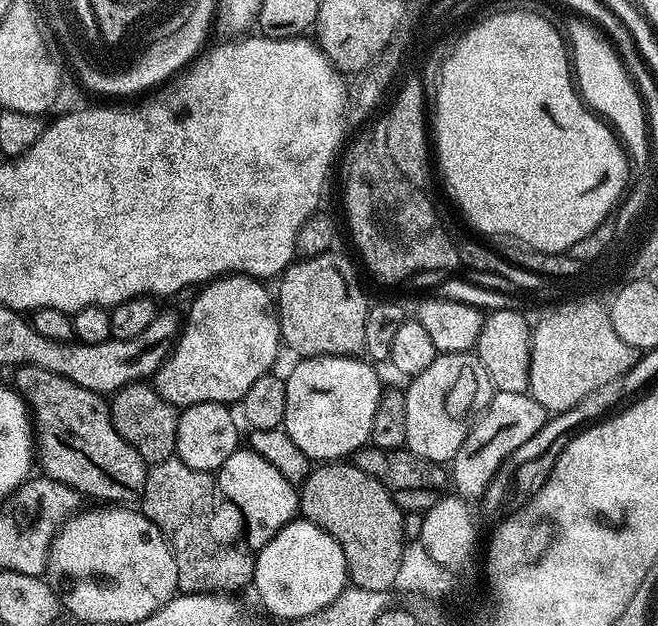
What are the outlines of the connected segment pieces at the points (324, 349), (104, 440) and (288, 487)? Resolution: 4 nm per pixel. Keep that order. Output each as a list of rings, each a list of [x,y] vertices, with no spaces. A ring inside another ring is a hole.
[[[336,250],[323,252],[321,256],[309,256],[297,259],[288,265],[279,277],[280,289],[274,292],[274,307],[280,317],[280,339],[288,344],[300,358],[309,356],[355,356],[364,352],[366,338],[366,314],[370,300],[364,297],[360,289],[360,280],[356,277],[356,268]]]
[[[20,366],[15,372],[14,387],[28,405],[30,423],[34,429],[34,452],[38,457],[39,471],[52,480],[70,486],[77,494],[85,492],[86,495],[93,496],[96,499],[93,501],[96,502],[128,506],[139,501],[144,494],[149,465],[144,463],[138,450],[134,450],[134,446],[130,446],[130,442],[126,442],[126,438],[122,438],[122,434],[114,430],[109,401],[99,392],[86,390],[58,374],[50,374],[50,370]]]
[[[237,450],[222,462],[220,471],[215,473],[216,483],[220,492],[234,506],[238,506],[240,517],[244,520],[247,547],[259,550],[266,546],[287,524],[292,523],[298,516],[297,485],[286,482],[266,458],[262,458],[251,450]]]

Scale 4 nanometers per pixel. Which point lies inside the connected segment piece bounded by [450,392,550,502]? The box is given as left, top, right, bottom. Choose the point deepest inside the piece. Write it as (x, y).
(511, 418)

